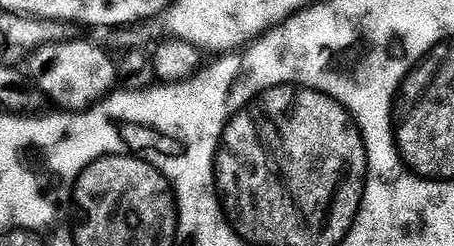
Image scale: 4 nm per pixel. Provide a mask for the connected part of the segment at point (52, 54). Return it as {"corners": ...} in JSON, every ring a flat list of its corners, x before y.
{"corners":[[75,39,69,43,48,44,35,54,36,67,40,77,39,90,61,110,79,113,95,106,105,98,118,81,118,67,96,45,82,39]]}

